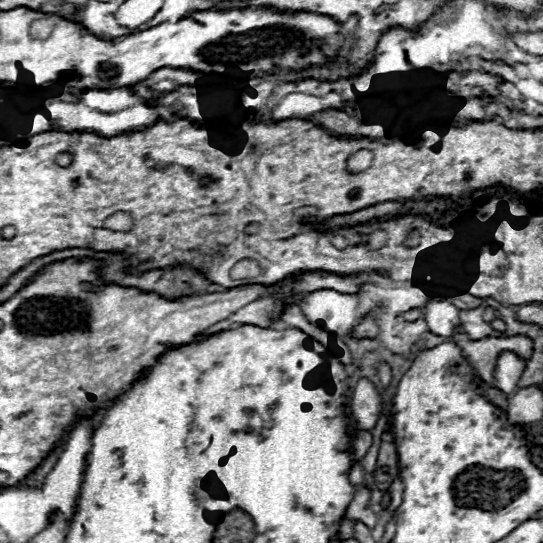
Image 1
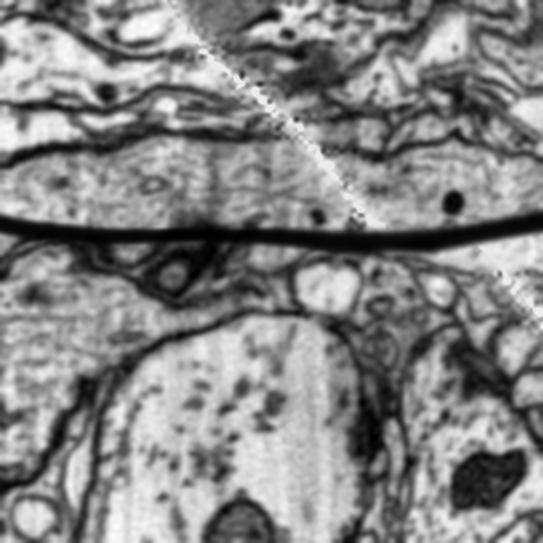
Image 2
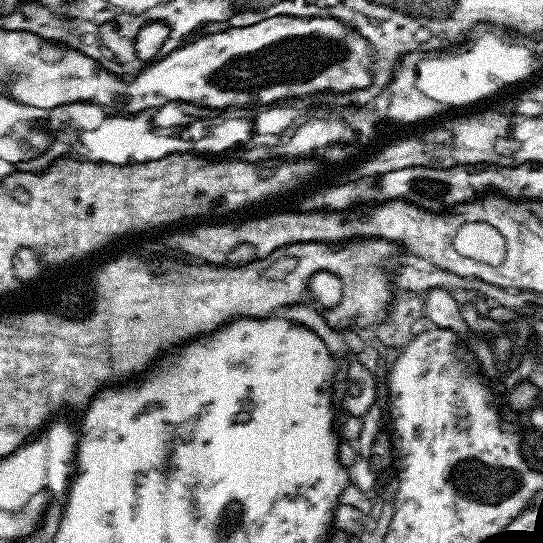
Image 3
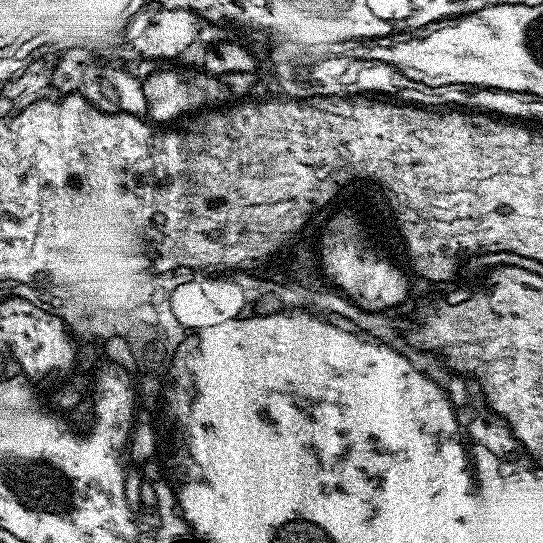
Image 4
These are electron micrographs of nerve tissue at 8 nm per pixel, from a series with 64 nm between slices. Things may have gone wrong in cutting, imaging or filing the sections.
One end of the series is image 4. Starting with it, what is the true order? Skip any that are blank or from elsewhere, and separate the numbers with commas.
4, 2, 1, 3

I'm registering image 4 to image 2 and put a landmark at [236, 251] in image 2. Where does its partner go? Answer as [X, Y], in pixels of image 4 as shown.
[311, 265]

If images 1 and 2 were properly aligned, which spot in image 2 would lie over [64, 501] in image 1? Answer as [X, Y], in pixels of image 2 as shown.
[78, 501]

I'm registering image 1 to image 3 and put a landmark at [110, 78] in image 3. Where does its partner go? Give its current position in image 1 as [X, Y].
[97, 51]

